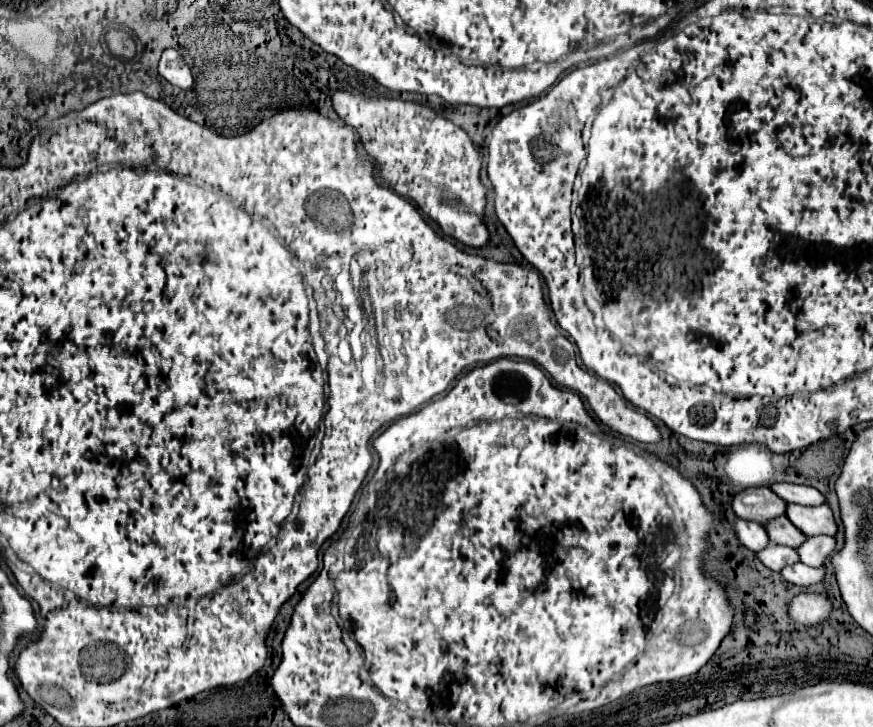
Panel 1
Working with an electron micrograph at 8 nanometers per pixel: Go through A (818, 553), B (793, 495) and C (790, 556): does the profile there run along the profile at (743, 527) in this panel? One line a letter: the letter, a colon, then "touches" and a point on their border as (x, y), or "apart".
A: apart
B: apart
C: touches (763, 548)

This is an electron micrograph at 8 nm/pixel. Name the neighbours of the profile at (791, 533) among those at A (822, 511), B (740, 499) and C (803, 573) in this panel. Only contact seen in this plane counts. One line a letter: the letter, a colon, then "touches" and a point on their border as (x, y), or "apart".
A: touches (795, 526)
B: touches (774, 518)
C: apart

